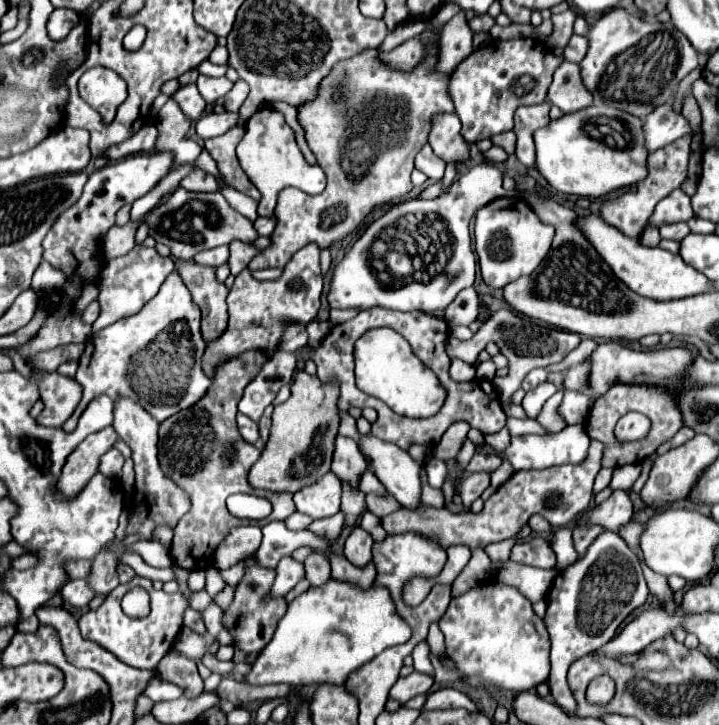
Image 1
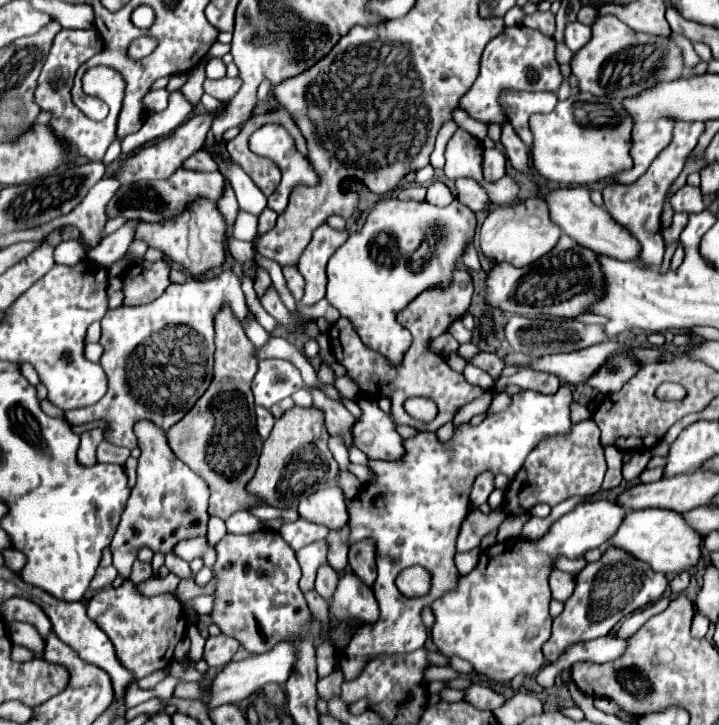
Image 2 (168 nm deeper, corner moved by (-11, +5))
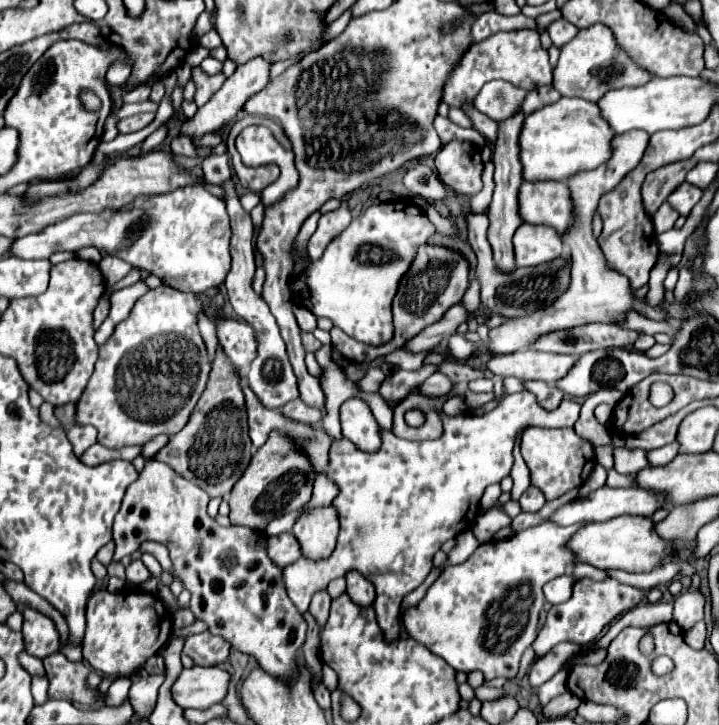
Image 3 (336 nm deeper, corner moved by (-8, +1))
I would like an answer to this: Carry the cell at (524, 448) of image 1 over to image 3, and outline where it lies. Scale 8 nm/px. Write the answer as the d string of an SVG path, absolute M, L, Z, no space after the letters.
M519 392L511 394L505 400L497 404L491 412L483 416L475 416L469 412L447 416L443 410L439 410L441 422L443 422L443 436L437 440L427 442L411 442L401 440L393 436L393 432L387 432L381 428L381 446L377 452L361 452L351 440L341 438L333 440L333 446L329 450L329 466L327 466L327 478L333 480L339 488L339 494L333 500L333 508L337 510L337 516L341 520L339 536L337 536L337 548L329 560L305 560L299 558L297 562L283 568L283 584L287 590L287 596L293 600L295 608L299 612L307 612L309 602L315 592L321 592L327 588L327 584L335 578L345 576L351 570L357 570L363 574L369 582L375 586L376 598L372 604L376 619L385 632L385 638L397 640L399 638L399 608L403 598L415 590L431 572L433 568L433 554L441 548L441 544L449 538L455 538L459 532L469 530L473 526L473 520L479 514L479 500L489 484L501 482L505 476L509 476L513 466L513 444L515 434L525 426L557 426L557 428L573 428L579 418L579 404L573 400L563 400L561 406L553 412L545 412L535 400L531 392Z

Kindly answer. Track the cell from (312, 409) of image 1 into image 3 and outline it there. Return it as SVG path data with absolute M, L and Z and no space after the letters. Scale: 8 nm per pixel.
M273 432L271 438L253 454L247 470L237 480L229 494L229 520L231 524L241 524L251 530L265 532L265 526L285 514L293 512L311 498L311 480L315 478L315 472L311 464L305 460L301 450L289 440L287 436L281 436L279 432Z

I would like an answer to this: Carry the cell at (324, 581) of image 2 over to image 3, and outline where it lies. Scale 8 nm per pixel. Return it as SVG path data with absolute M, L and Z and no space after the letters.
M317 592L311 600L311 606L309 606L309 612L313 614L313 618L317 620L319 628L325 626L327 622L327 616L329 616L329 606L331 606L331 598L327 592Z

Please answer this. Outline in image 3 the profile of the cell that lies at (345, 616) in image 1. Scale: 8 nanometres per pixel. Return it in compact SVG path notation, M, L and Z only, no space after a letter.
M219 666L183 668L171 686L171 696L181 708L209 708L225 698L229 674Z

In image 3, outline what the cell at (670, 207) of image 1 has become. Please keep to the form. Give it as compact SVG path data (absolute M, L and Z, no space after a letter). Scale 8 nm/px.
M683 182L677 190L673 190L667 198L667 202L681 214L681 216L689 216L689 212L693 210L693 206L701 200L703 196L703 190L689 184L689 182Z

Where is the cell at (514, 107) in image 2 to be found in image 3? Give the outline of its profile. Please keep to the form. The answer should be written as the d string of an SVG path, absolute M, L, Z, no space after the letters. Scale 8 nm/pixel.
M493 80L493 82L485 84L485 88L479 90L473 104L479 112L487 114L495 122L501 122L509 114L513 116L513 112L517 112L521 108L523 98L525 98L525 90L521 90L509 82L503 82L503 80Z

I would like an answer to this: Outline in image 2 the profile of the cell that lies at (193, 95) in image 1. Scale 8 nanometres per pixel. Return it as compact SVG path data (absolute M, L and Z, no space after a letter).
M220 78L220 80L204 80L204 92L218 98L218 100L226 100L230 102L238 90L242 86L240 78Z

